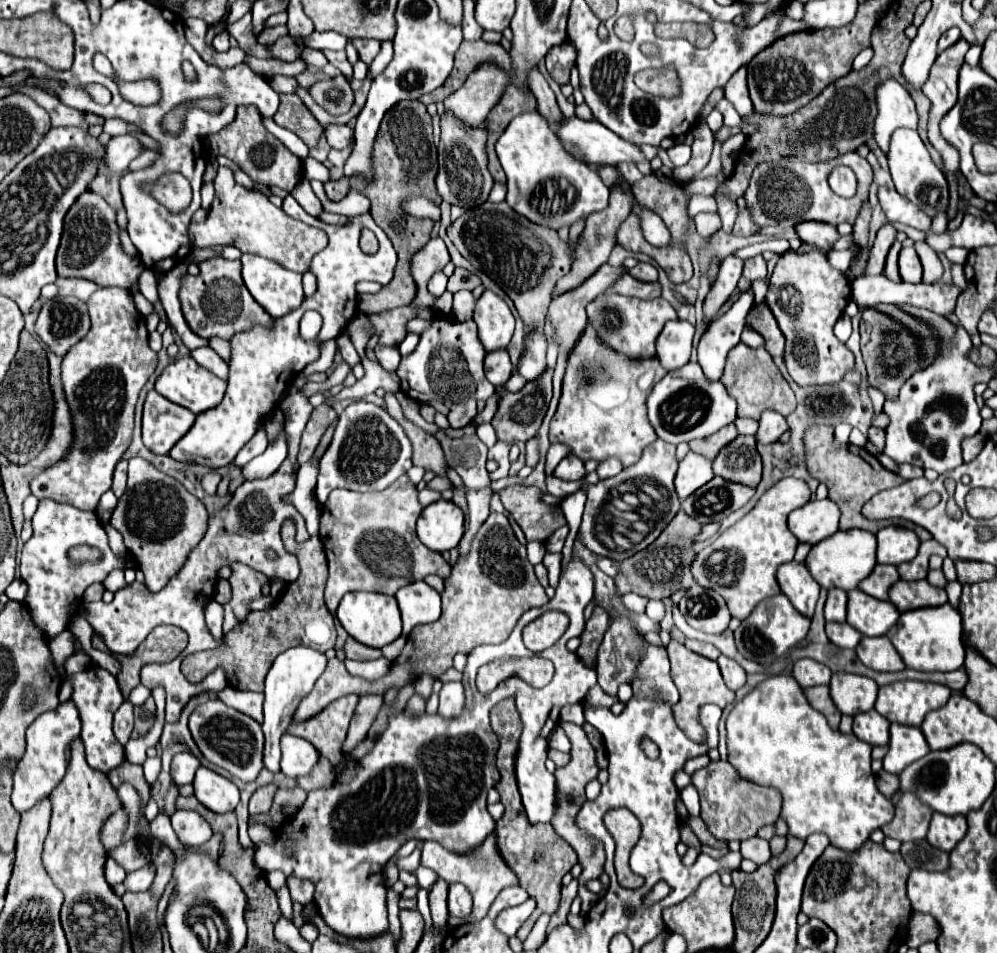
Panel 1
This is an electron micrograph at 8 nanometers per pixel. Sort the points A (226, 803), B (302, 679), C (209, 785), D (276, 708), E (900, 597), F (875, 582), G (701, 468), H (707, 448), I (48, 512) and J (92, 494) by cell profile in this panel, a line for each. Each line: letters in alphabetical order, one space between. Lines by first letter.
A C
B D
E
F
G
H
I
J

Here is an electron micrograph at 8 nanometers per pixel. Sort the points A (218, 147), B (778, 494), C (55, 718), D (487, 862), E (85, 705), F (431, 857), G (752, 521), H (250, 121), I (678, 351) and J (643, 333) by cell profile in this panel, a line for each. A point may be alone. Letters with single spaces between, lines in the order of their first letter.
A H
B G
C
D F
E
I
J

